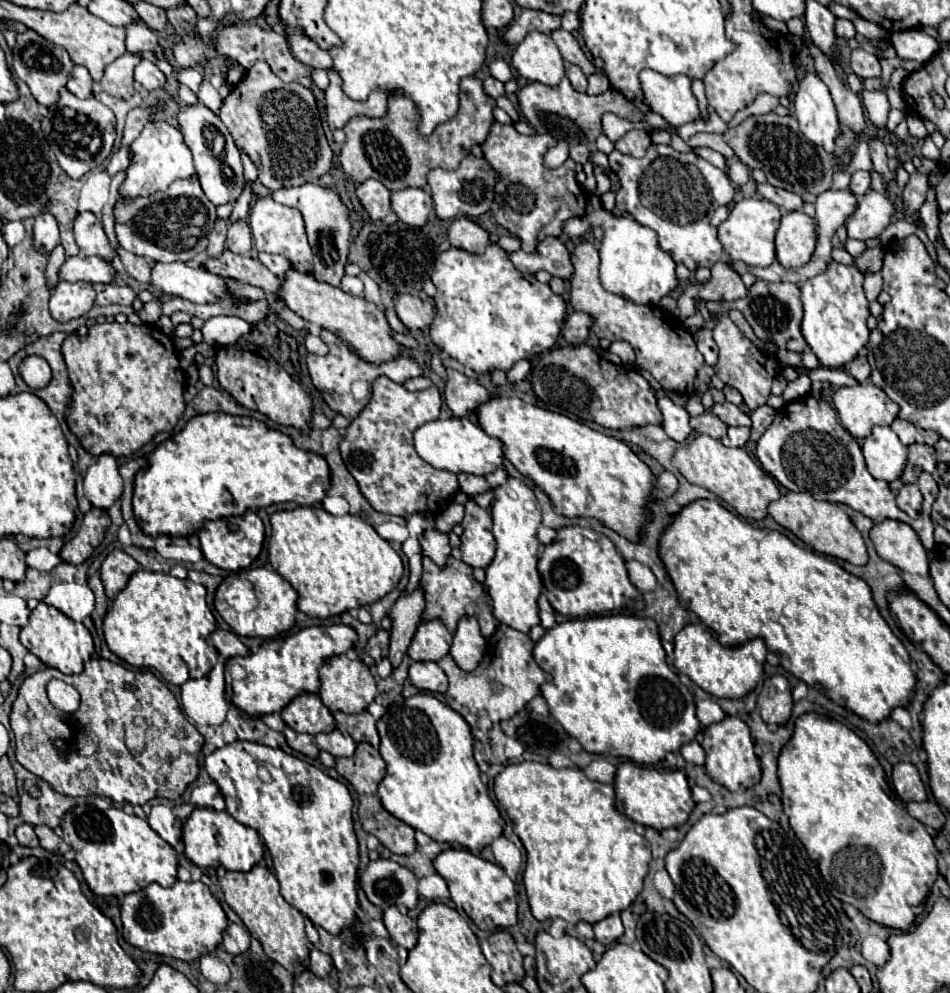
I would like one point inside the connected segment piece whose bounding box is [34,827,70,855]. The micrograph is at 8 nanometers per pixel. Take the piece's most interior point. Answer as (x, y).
(49, 840)

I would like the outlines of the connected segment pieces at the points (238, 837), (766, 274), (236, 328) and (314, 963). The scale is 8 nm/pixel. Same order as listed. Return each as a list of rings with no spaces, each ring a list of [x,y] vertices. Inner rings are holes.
[[[196,807],[184,825],[182,841],[186,847],[184,849],[186,857],[198,867],[224,867],[226,871],[250,871],[264,855],[264,845],[254,829],[238,823],[226,811],[216,809]]]
[[[828,189],[828,191],[820,193],[818,199],[816,199],[818,247],[816,247],[816,251],[814,251],[812,261],[806,263],[806,265],[802,265],[800,269],[786,269],[786,267],[778,265],[778,261],[774,261],[774,263],[768,265],[768,267],[748,267],[748,271],[752,271],[758,279],[766,279],[766,281],[794,281],[794,283],[802,283],[802,281],[806,281],[806,279],[810,279],[810,277],[814,277],[814,275],[826,271],[826,265],[830,265],[830,261],[832,261],[832,257],[830,257],[830,253],[832,253],[832,249],[834,249],[834,245],[832,245],[832,237],[834,237],[834,233],[836,233],[836,231],[848,221],[848,217],[854,215],[856,205],[858,205],[858,203],[856,203],[856,197],[854,197],[854,193],[850,193],[850,191]]]
[[[212,317],[204,323],[202,335],[204,341],[212,347],[226,347],[236,343],[242,335],[250,333],[252,325],[238,317]]]
[[[312,949],[312,951],[310,951],[310,965],[308,965],[308,969],[310,969],[314,975],[318,975],[318,977],[328,977],[330,967],[333,967],[332,959],[330,959],[326,953],[322,953],[322,951],[318,951],[318,949]]]

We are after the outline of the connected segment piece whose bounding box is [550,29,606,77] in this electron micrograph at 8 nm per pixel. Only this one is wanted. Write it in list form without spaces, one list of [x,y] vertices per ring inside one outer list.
[[[556,29],[556,31],[550,33],[550,37],[552,37],[554,43],[558,45],[562,57],[564,57],[568,63],[578,65],[578,67],[582,69],[582,73],[586,73],[586,77],[590,77],[590,75],[594,75],[594,73],[606,75],[604,69],[594,67],[594,63],[584,55],[584,51],[580,49],[580,45],[578,45],[578,41],[574,39],[572,33],[568,33],[568,31],[564,31],[564,29]]]

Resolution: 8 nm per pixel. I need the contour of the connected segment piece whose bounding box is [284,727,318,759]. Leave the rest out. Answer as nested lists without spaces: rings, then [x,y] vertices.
[[[286,727],[284,729],[284,735],[286,735],[286,743],[294,751],[298,751],[298,753],[310,757],[310,759],[316,759],[318,757],[318,747],[312,743],[312,737],[308,733],[296,733],[294,729]]]

